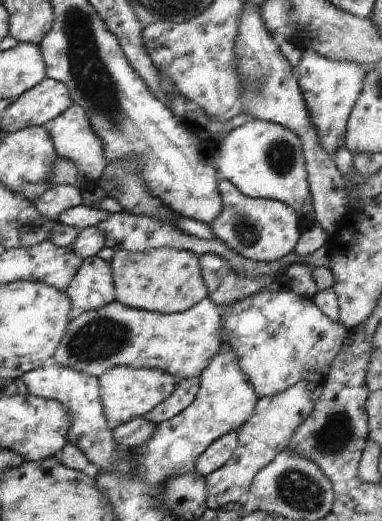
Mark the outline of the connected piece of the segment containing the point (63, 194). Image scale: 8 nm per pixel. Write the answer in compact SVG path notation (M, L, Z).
M58 184L48 189L42 196L36 196L34 202L31 202L40 216L58 221L58 216L72 206L80 206L82 204L81 190L70 184Z

